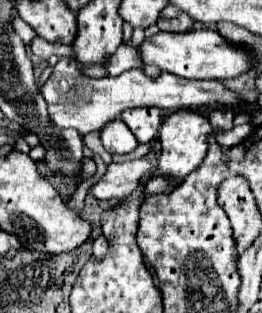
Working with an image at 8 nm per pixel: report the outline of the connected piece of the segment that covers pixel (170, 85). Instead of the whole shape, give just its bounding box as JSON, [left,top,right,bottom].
[42,58,246,136]

